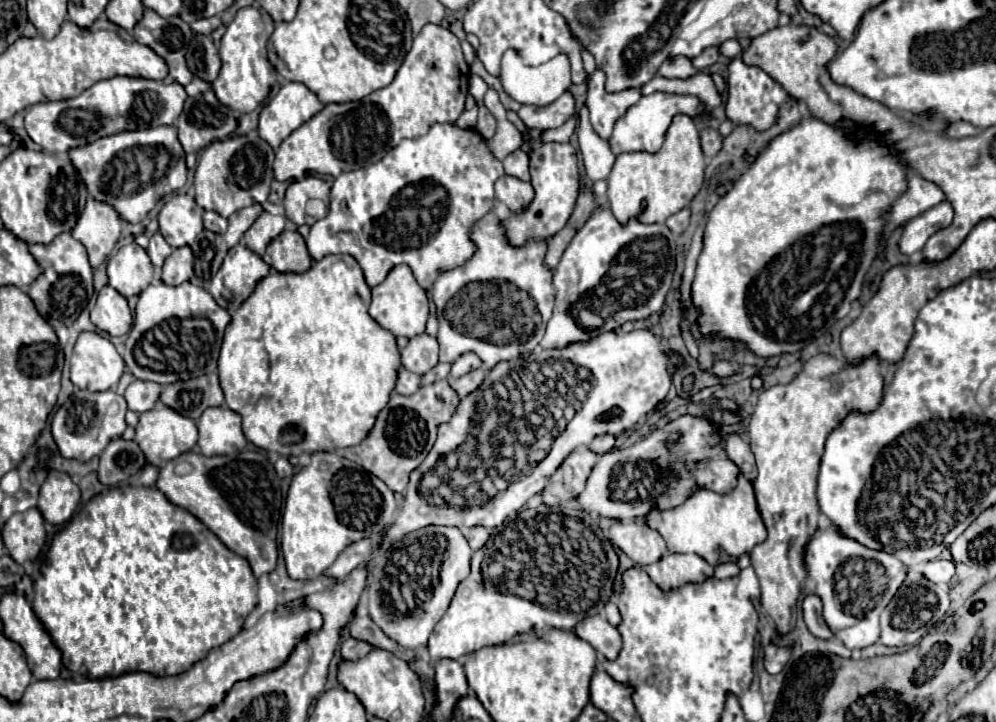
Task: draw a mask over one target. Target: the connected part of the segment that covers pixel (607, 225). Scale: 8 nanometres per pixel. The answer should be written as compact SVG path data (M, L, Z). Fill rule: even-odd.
M600 206L592 218L578 230L578 234L568 244L560 264L554 270L556 304L554 314L546 326L546 334L540 342L542 348L566 348L574 342L586 342L602 332L618 330L628 320L642 320L658 312L666 300L672 284L676 256L676 236L666 224L640 224L630 220L622 226L608 206Z

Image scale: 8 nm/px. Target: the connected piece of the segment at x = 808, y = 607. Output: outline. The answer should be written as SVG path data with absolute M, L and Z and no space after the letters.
M812 594L806 596L802 608L804 608L804 622L806 622L806 626L808 626L808 630L810 630L812 636L822 638L822 640L834 638L834 634L830 632L828 624L824 622L824 616L822 616L822 602L820 602L818 596L812 596Z

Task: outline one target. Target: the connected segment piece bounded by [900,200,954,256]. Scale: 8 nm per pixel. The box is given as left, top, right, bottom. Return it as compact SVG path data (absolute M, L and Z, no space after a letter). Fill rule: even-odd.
M948 200L936 204L934 208L926 210L924 214L912 218L906 226L904 226L904 232L902 232L902 238L900 238L900 252L906 254L906 256L916 256L926 240L942 230L942 228L948 228L954 220L954 208Z

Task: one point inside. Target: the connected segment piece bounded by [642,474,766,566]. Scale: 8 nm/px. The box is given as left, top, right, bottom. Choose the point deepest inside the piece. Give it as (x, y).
(707, 521)

